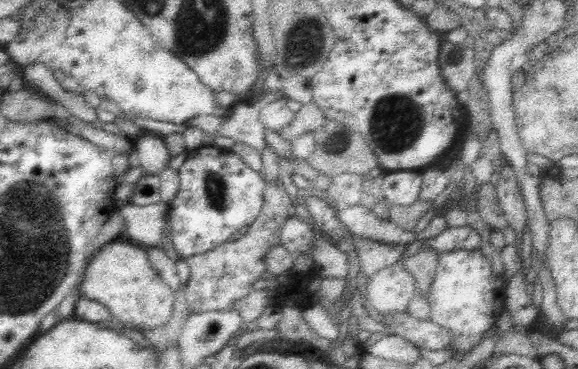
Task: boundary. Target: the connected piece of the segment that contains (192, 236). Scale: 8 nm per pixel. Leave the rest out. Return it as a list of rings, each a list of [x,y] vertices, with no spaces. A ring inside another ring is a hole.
[[[214,144],[200,146],[188,152],[188,156],[178,172],[179,191],[172,204],[168,206],[164,238],[172,239],[179,258],[186,260],[189,258],[188,256],[220,247],[220,244],[227,242],[232,234],[243,227],[250,227],[250,224],[260,216],[264,206],[265,180],[259,172],[252,170],[240,156],[230,152],[229,149],[216,147]]]

